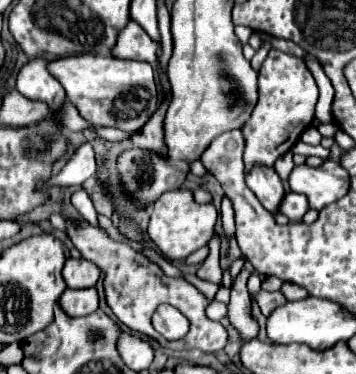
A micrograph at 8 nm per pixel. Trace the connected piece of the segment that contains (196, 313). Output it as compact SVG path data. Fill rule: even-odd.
M80 219L78 227L74 227L72 223L66 221L66 229L70 235L70 241L82 253L82 257L94 261L104 271L106 301L108 301L110 309L114 311L114 315L126 327L130 327L132 331L138 331L142 335L154 337L162 347L170 347L170 349L178 349L178 351L180 349L202 349L204 353L214 353L226 346L228 341L226 329L218 321L210 321L204 313L210 299L204 293L200 293L192 283L188 283L186 279L174 279L174 277L164 275L164 271L154 261L150 261L146 255L130 249L130 245L126 245L122 241L114 241L112 237L108 237L108 233L104 229L92 227L84 219ZM160 303L168 303L168 305L176 307L190 321L190 331L186 337L182 337L178 341L168 341L152 327L152 311L156 311L156 307Z

